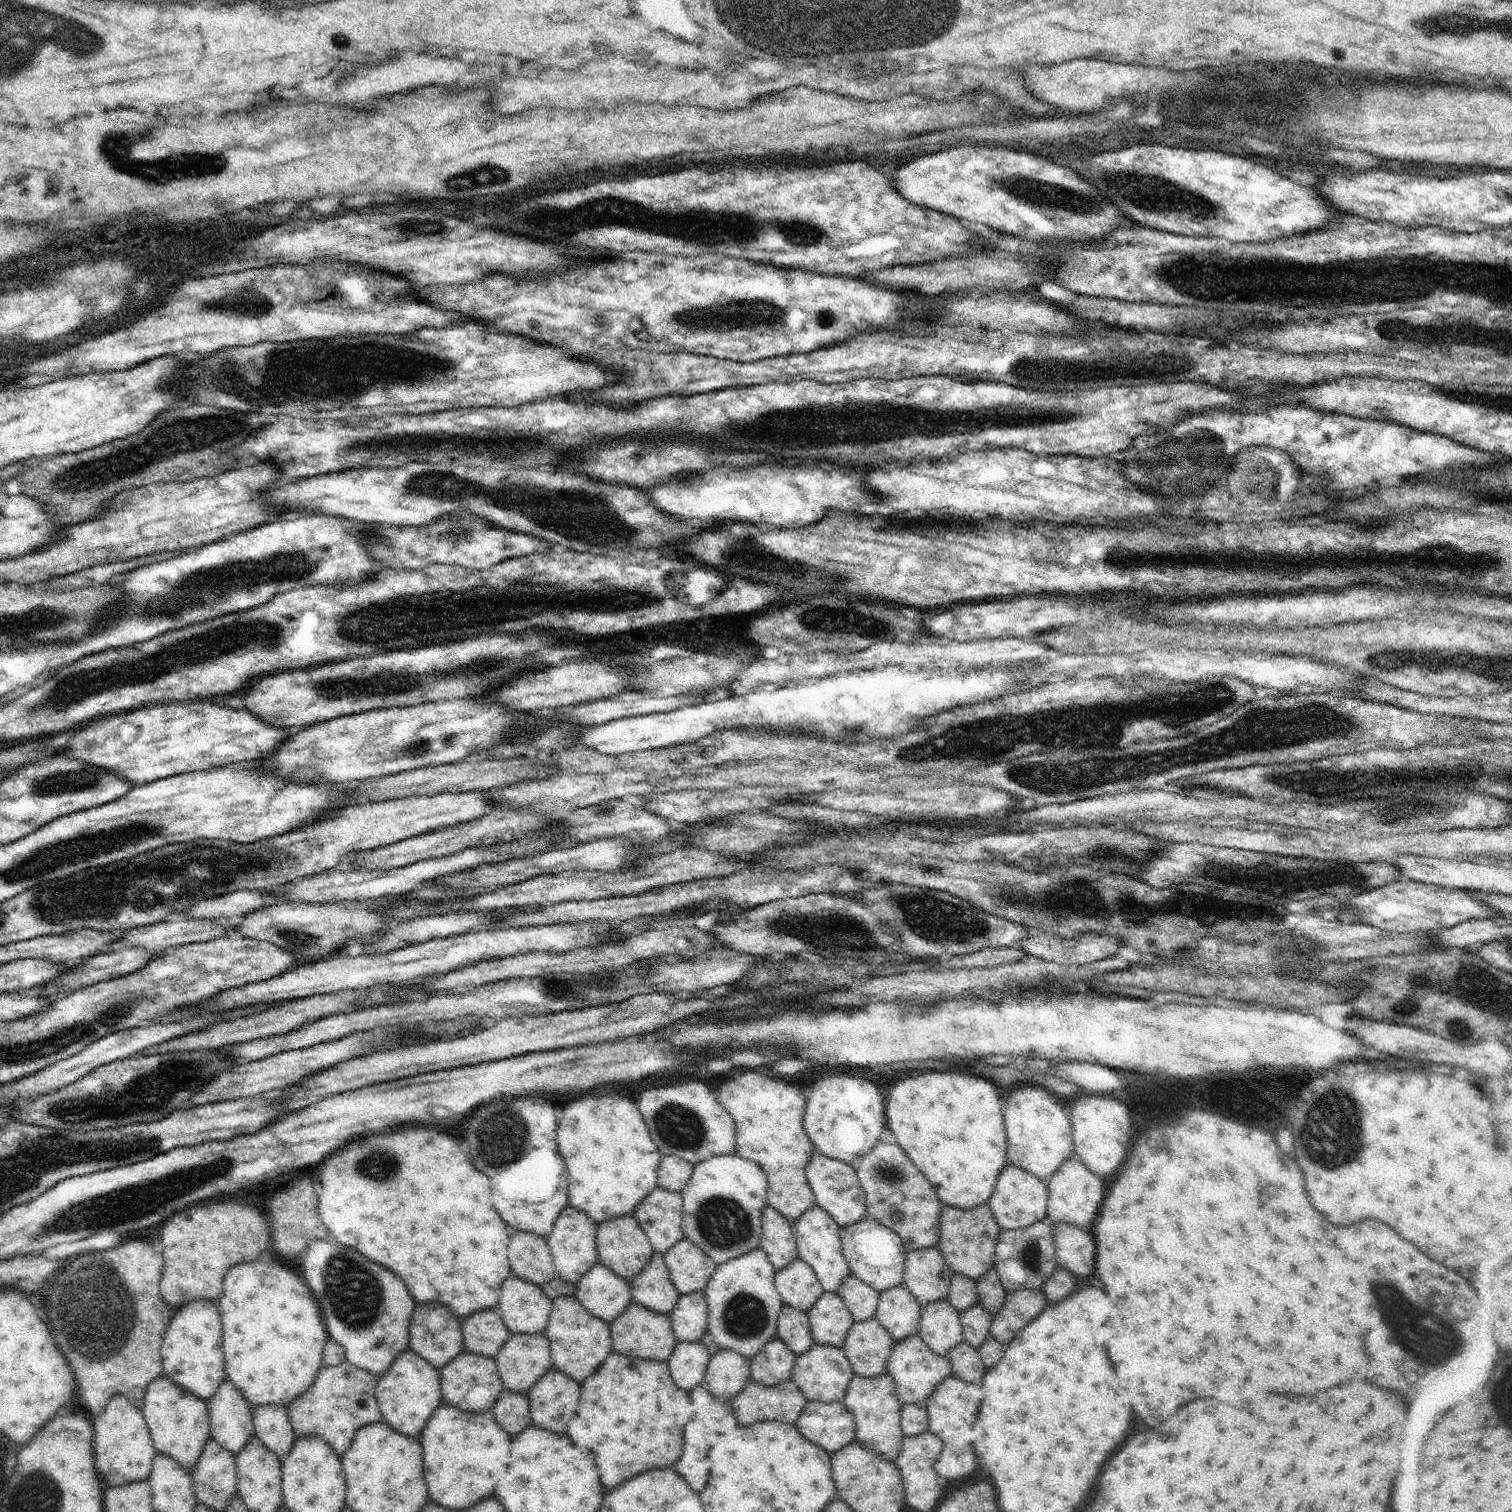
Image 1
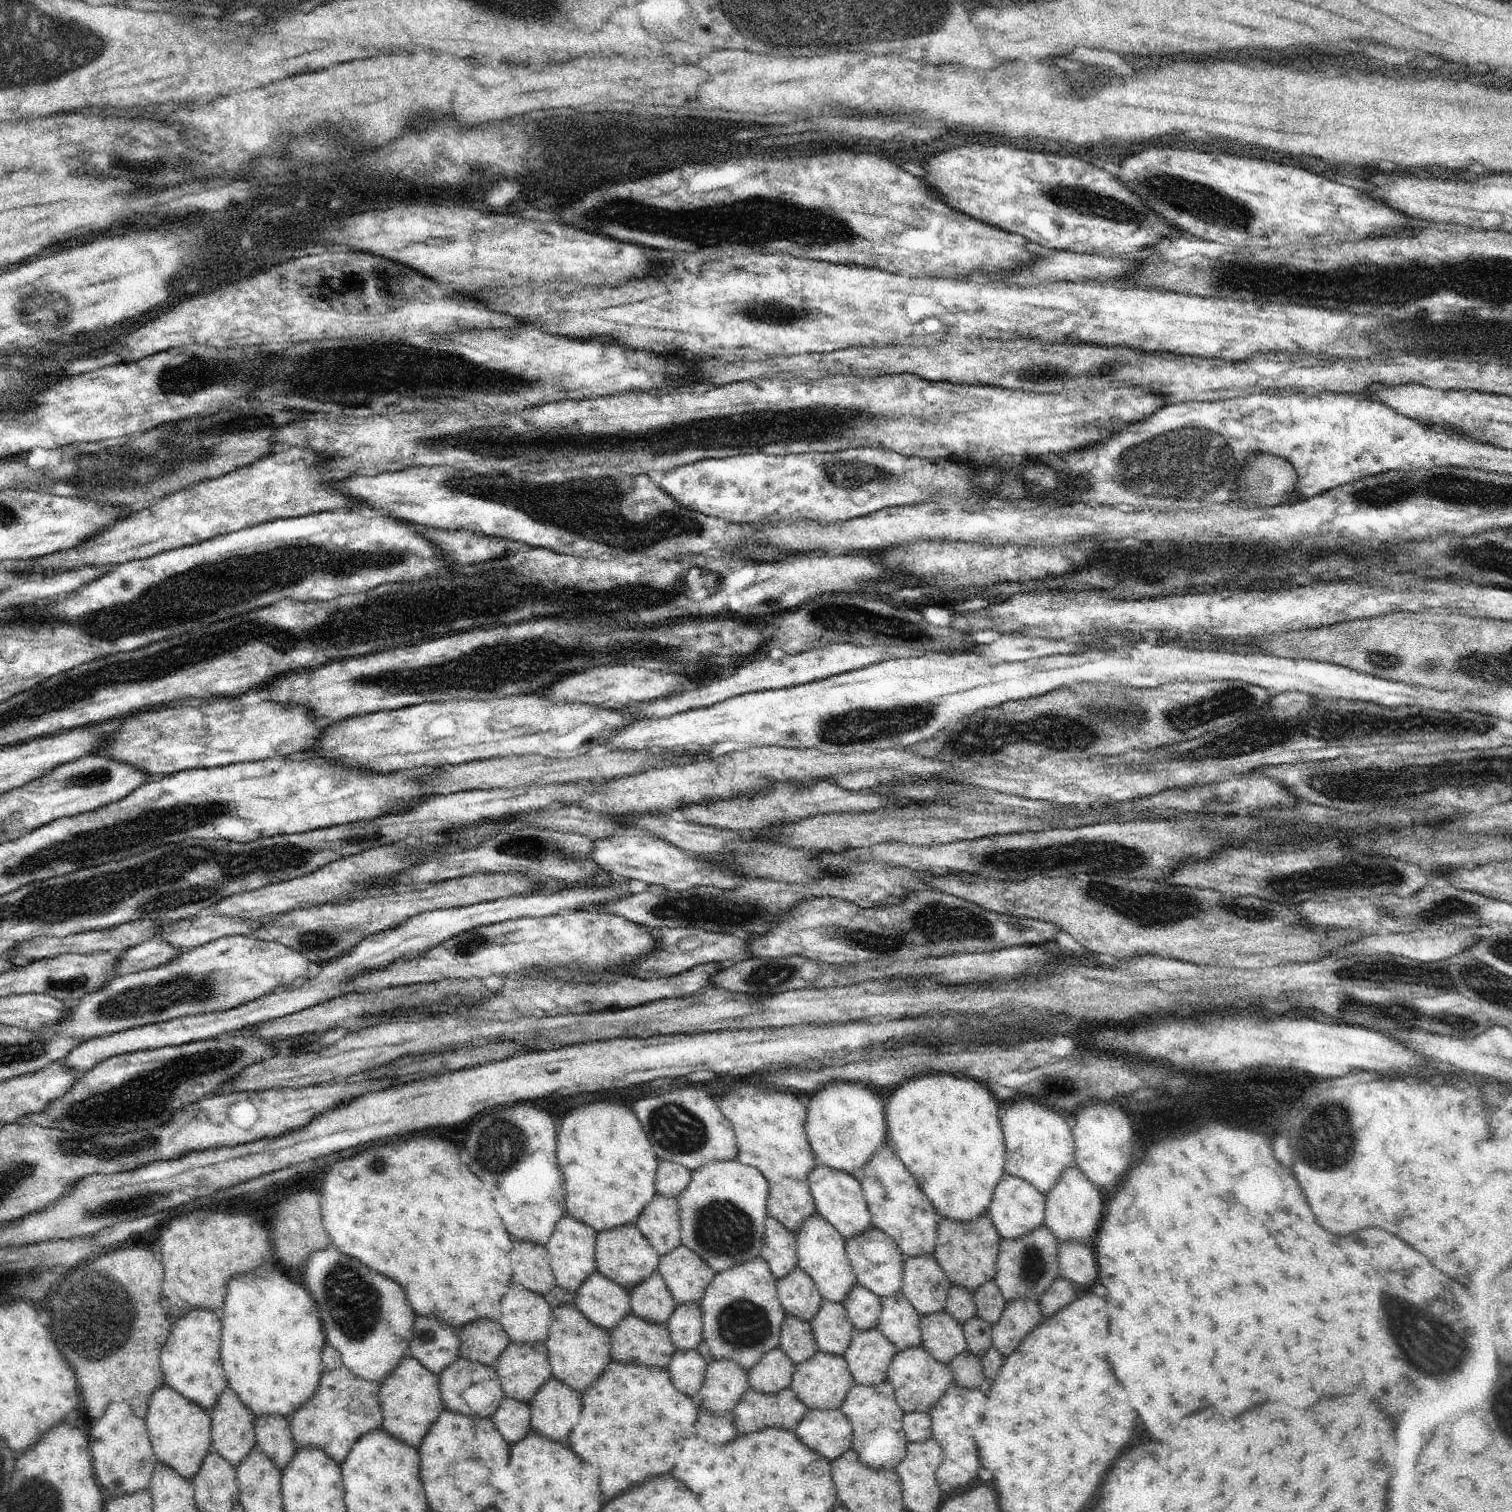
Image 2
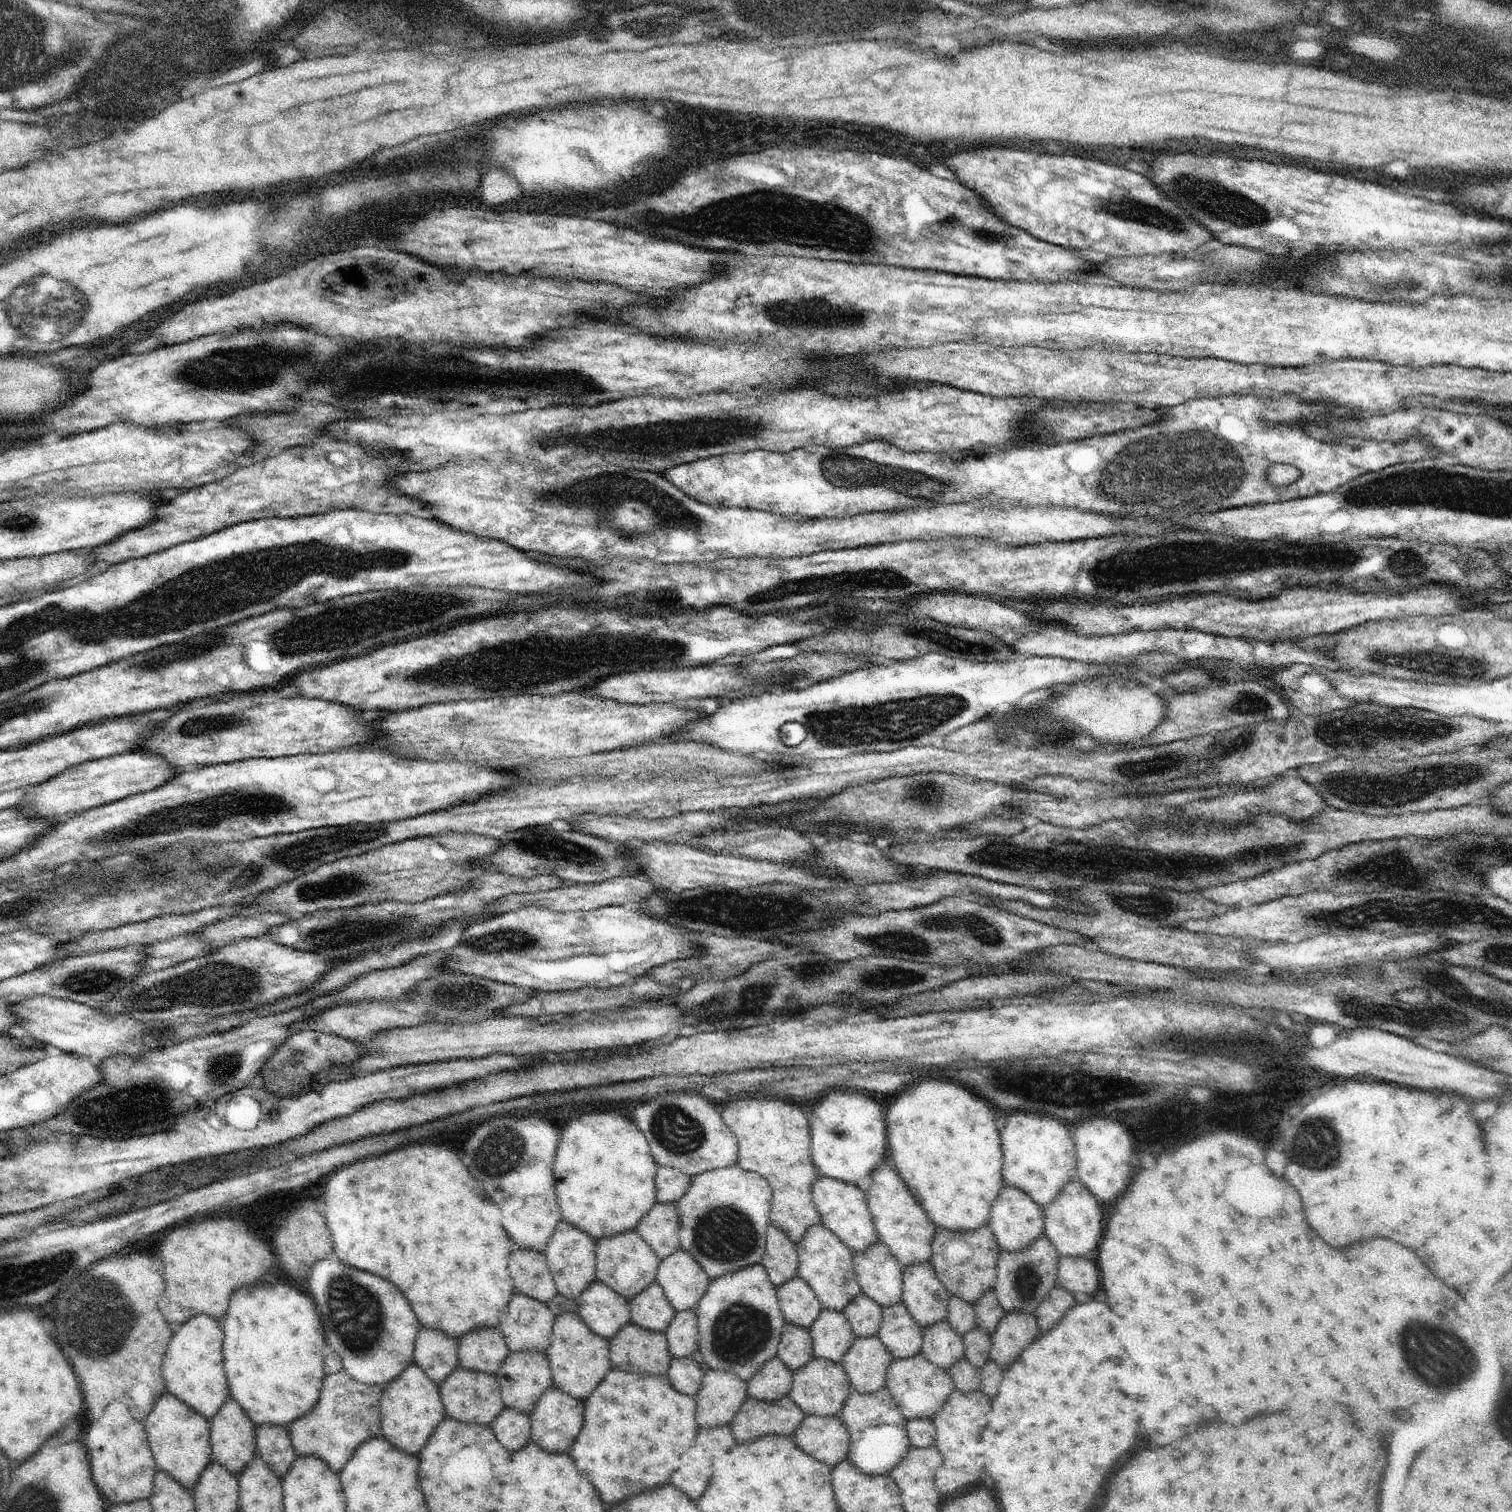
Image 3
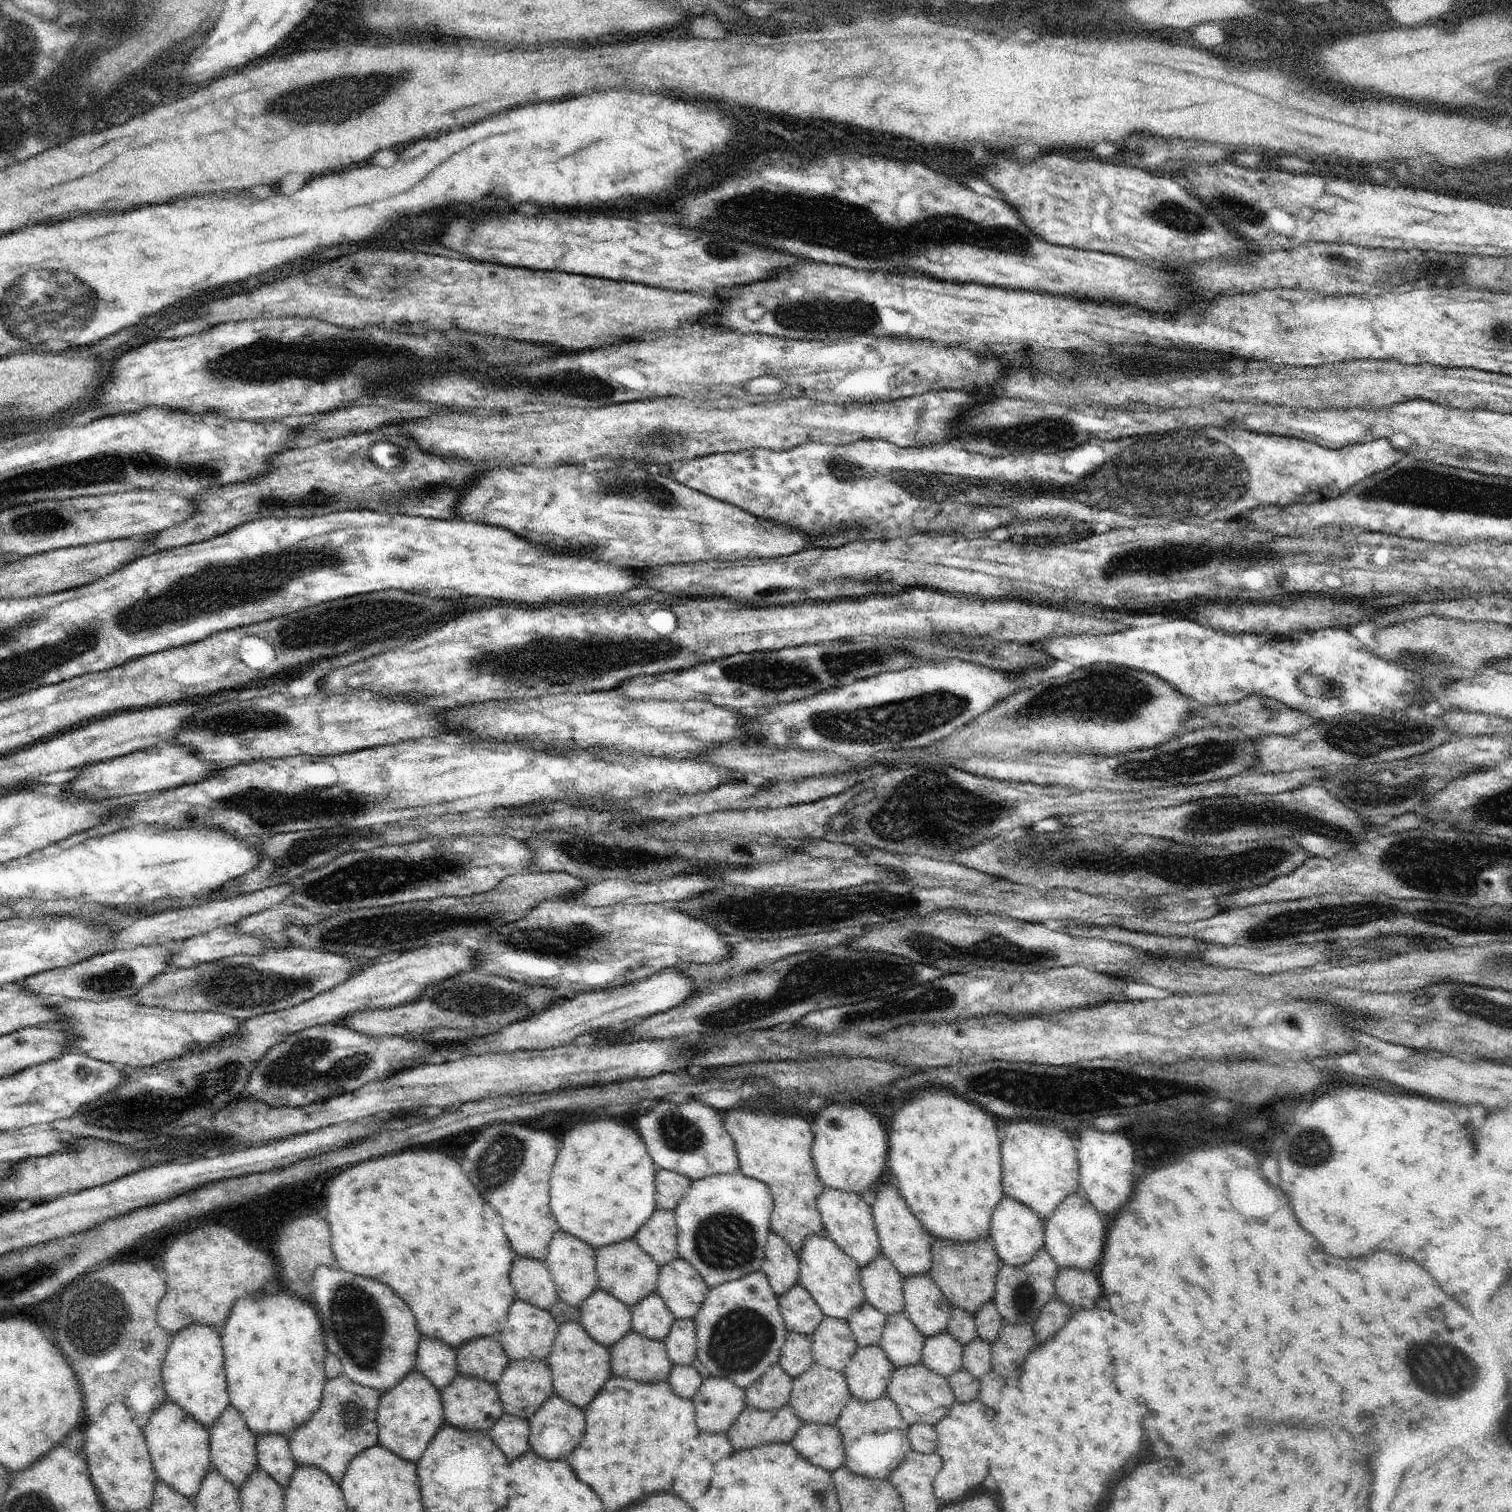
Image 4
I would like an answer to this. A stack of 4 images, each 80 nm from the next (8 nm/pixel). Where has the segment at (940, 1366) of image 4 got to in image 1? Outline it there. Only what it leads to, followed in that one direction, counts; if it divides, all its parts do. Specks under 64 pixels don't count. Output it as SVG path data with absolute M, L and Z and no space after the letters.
M946 1299L925 1304L921 1307L919 1322L920 1338L939 1355L965 1340L959 1312Z

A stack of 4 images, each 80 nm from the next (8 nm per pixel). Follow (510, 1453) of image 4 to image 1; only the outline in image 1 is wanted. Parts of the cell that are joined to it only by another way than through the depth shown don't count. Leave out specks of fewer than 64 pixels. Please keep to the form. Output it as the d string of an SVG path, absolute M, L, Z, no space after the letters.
M502 1389L496 1399L492 1412L498 1424L510 1436L520 1434L526 1426L531 1424L531 1412L526 1393L517 1393L508 1389Z

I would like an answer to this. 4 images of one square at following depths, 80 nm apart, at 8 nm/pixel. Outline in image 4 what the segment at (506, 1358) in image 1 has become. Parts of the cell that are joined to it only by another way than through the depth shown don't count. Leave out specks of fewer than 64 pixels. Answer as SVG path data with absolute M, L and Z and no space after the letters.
M511 1360L496 1383L504 1414L528 1420L554 1394L546 1360Z

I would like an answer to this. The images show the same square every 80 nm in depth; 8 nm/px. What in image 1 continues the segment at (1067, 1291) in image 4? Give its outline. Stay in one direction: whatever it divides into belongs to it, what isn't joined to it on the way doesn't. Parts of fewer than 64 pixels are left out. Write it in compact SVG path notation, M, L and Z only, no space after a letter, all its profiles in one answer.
M1064 1223L1053 1227L1056 1262L1068 1269L1082 1284L1082 1278L1094 1272L1096 1256L1095 1233L1076 1225Z

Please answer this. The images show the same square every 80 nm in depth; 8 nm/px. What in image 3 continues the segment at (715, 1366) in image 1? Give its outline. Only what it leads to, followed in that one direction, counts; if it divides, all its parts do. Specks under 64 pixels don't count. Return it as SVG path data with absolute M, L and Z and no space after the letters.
M710 1370L705 1373L702 1380L700 1391L692 1398L696 1400L696 1416L698 1416L698 1424L700 1426L720 1426L720 1424L728 1424L731 1426L734 1416L738 1414L738 1410L747 1400L747 1382L742 1382L736 1374L724 1372L724 1370Z

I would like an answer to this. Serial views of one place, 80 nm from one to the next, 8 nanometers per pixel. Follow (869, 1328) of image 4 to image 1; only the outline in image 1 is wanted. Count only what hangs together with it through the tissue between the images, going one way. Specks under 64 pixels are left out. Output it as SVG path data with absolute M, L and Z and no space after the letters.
M852 1274L843 1280L838 1290L854 1321L863 1321L875 1316L879 1293Z

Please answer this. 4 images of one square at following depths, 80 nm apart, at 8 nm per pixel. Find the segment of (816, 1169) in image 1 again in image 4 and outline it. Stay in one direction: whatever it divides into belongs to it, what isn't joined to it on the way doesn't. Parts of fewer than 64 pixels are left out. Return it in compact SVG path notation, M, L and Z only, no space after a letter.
M824 1186L823 1191L818 1195L816 1204L821 1214L825 1234L849 1257L852 1257L860 1268L882 1253L873 1212L871 1207L864 1202L861 1194Z

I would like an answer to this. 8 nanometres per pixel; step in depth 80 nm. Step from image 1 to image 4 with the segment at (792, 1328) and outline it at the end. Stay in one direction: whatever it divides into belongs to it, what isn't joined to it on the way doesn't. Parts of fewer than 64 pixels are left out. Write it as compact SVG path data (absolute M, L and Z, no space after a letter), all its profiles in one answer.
M789 1331L782 1345L779 1365L793 1379L800 1376L813 1363L812 1340L809 1335Z

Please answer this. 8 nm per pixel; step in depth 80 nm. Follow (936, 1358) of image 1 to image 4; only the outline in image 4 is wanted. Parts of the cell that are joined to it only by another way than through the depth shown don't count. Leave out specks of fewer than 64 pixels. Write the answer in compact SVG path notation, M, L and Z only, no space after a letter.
M922 1361L892 1371L885 1395L897 1404L904 1422L907 1422L910 1427L916 1423L936 1426L937 1422L948 1414L955 1401L955 1394L948 1379L930 1370Z

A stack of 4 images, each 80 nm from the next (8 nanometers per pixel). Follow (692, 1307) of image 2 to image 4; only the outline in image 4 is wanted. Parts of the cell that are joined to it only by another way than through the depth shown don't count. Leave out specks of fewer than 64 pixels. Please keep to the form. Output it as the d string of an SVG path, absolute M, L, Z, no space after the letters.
M676 1319L665 1338L667 1355L674 1365L691 1365L697 1358L694 1319Z

